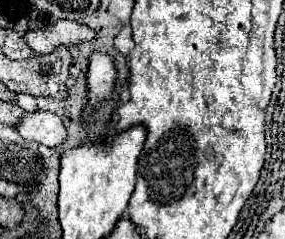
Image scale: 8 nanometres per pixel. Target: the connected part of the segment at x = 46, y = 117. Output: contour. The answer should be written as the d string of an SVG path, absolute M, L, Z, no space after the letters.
M51 112L25 114L17 132L23 138L35 140L35 142L45 144L49 148L63 144L65 138L67 138L67 130L63 126L63 120L57 114L51 114Z

